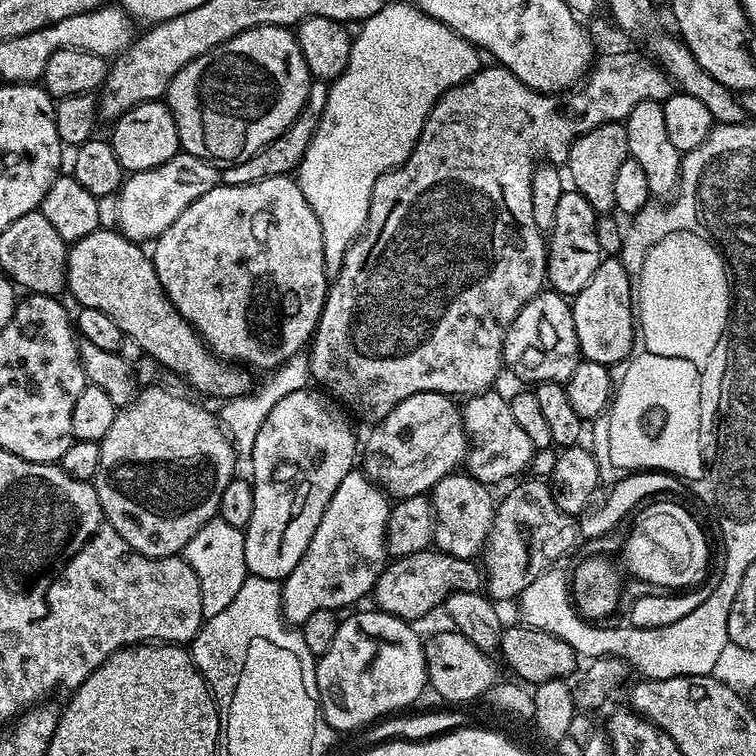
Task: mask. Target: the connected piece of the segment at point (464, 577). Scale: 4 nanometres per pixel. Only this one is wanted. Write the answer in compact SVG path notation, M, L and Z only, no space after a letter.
M429 550L393 559L376 580L375 607L400 620L417 622L427 612L439 609L444 599L455 592L480 592L482 572L471 560L454 558L439 550Z

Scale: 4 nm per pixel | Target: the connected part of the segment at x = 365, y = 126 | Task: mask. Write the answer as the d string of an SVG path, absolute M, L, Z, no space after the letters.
M389 2L386 6L382 6L382 10L378 10L378 14L374 14L370 19L363 21L357 28L360 29L355 29L352 38L350 62L346 62L346 70L342 70L340 77L328 84L326 110L322 110L322 122L318 122L318 130L314 130L314 138L310 142L310 146L306 146L306 154L294 176L296 183L300 185L306 202L310 202L310 210L314 210L314 218L318 218L318 226L322 226L322 258L324 259L324 269L329 278L334 278L340 273L348 245L363 232L366 226L374 182L378 182L378 178L384 172L389 172L390 169L406 162L406 158L412 153L418 138L422 134L422 126L426 122L430 110L439 102L440 96L449 92L454 86L461 84L462 81L470 79L482 67L481 53L475 44L471 44L469 40L462 38L454 30L450 30L450 26L430 18L430 14L418 10L410 2L404 2L404 4Z

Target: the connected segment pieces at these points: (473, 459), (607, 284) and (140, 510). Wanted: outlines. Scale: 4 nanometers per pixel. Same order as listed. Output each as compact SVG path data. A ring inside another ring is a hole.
M496 390L467 397L462 404L462 415L464 431L467 432L470 441L466 457L467 475L483 484L497 486L496 484L502 483L503 480L511 481L529 471L534 449L530 437L519 428L514 414L510 414L510 406L505 397L500 397Z
M619 258L601 259L598 270L590 274L590 282L582 286L578 295L571 297L570 303L581 357L609 366L623 365L632 352L637 326L634 319L634 293L624 261Z
M141 387L131 404L126 405L125 408L117 411L114 422L110 426L110 430L106 430L106 434L98 441L100 445L100 465L96 471L94 477L94 483L96 486L96 493L98 494L98 502L102 506L102 510L106 514L106 518L110 522L110 526L114 526L114 530L118 530L118 534L122 534L122 538L127 542L135 552L142 552L146 556L174 556L183 553L184 547L190 542L190 538L194 538L194 534L198 534L198 530L202 530L202 526L206 526L206 522L217 519L220 511L220 503L222 502L222 490L226 490L226 486L230 486L230 482L237 475L236 472L236 460L238 461L238 453L235 448L232 447L232 441L228 438L228 433L224 431L219 419L215 415L212 416L203 408L200 404L195 404L192 400L187 400L184 396L175 396L168 388L144 388ZM134 462L146 462L150 466L150 462L158 462L162 464L162 472L160 472L160 480L158 478L152 478L152 468L146 468L144 470L148 472L144 480L136 480L138 470L140 468L132 468L134 472L134 480L130 482L128 480L128 472L130 472L130 466Z

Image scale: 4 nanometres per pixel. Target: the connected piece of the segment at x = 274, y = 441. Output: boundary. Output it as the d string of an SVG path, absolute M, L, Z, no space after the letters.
M312 386L286 394L270 410L250 457L254 515L244 529L248 575L282 582L302 562L338 482L357 463L358 440L356 444L351 422L329 393Z

